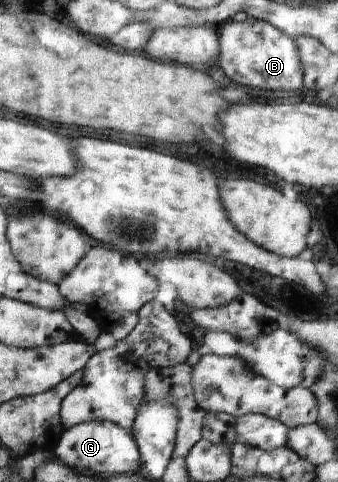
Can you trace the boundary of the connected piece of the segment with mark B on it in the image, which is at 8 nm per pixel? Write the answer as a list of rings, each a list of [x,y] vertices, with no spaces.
[[[247,17],[245,21],[236,22],[229,20],[217,27],[220,35],[220,55],[215,62],[221,66],[226,77],[240,85],[256,87],[256,89],[270,89],[276,91],[300,91],[304,96],[304,65],[300,59],[299,47],[291,37],[278,31],[271,23]]]

